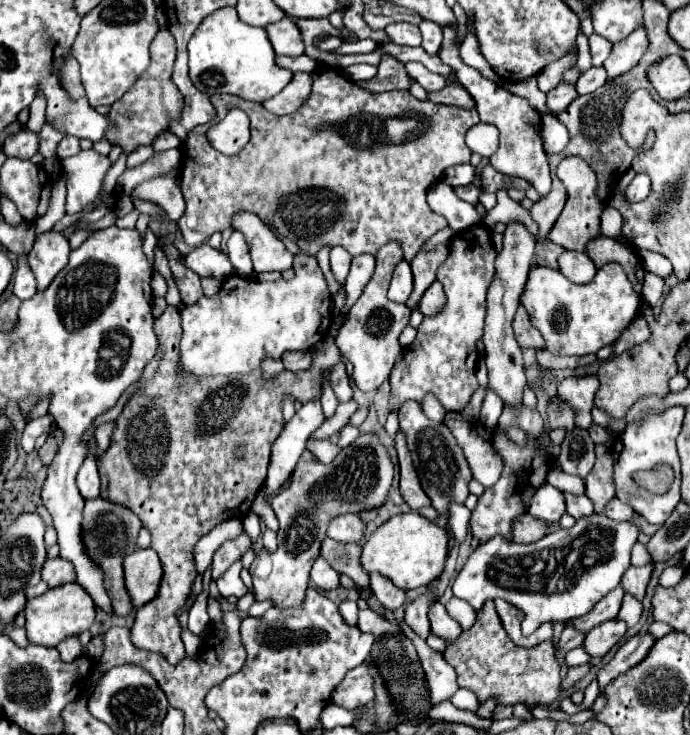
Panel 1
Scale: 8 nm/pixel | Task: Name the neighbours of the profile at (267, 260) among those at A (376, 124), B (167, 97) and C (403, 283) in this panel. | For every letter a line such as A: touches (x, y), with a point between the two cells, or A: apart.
A: touches (249, 212)
B: apart
C: apart

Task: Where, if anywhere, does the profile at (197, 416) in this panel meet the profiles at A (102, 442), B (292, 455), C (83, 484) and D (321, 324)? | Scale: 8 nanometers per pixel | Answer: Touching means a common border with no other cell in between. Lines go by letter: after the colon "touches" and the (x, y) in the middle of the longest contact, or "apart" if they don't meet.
A: touches (110, 440)
B: touches (270, 456)
C: touches (98, 477)
D: touches (221, 374)

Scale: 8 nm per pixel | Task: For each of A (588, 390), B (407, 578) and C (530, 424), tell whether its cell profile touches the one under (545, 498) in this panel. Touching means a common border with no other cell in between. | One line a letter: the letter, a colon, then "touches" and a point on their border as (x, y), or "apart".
A: apart
B: apart
C: touches (534, 494)

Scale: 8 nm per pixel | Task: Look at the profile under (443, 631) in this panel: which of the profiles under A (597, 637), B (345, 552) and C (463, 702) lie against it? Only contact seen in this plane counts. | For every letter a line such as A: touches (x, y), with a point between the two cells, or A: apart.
A: apart
B: apart
C: apart

